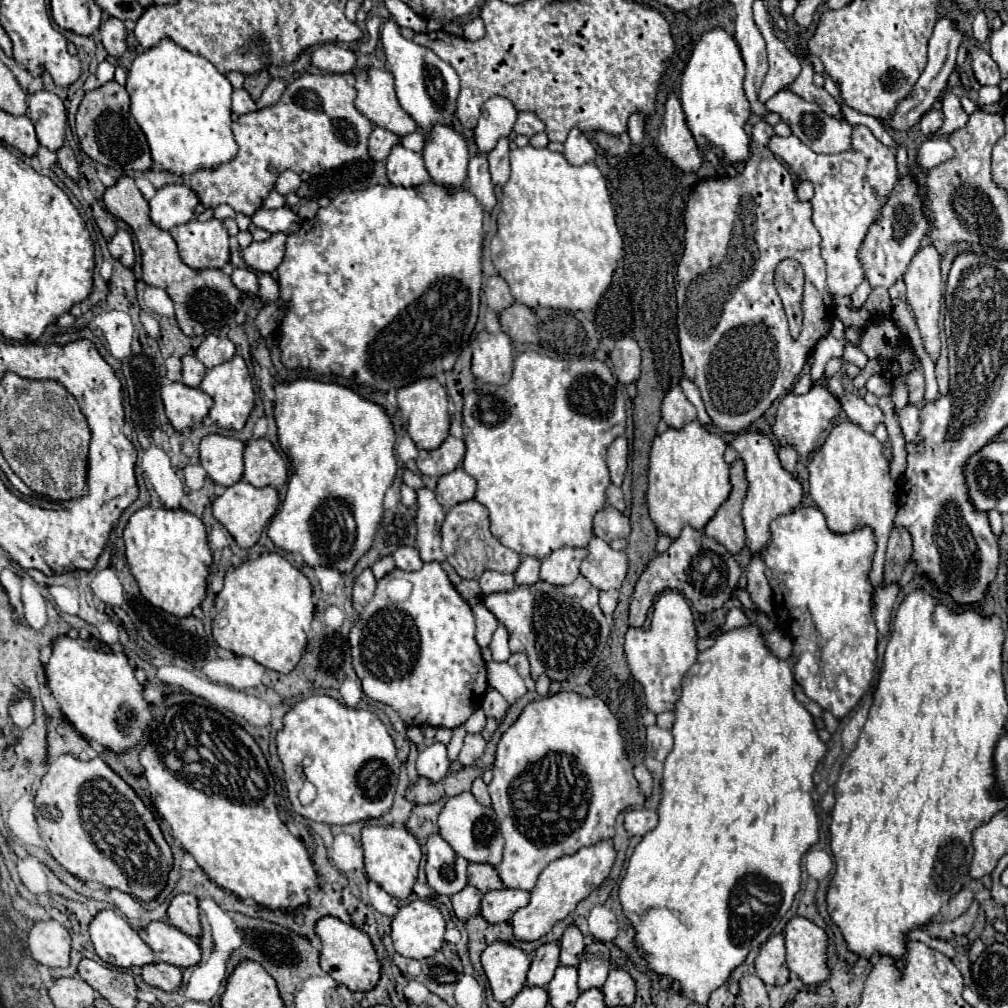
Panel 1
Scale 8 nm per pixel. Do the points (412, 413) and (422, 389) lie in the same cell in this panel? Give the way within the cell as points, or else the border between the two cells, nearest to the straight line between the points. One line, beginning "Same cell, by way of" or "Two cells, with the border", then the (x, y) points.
Same cell, by way of (419, 403)

